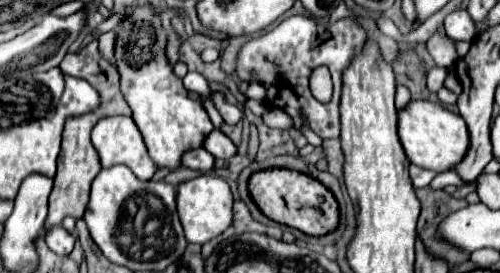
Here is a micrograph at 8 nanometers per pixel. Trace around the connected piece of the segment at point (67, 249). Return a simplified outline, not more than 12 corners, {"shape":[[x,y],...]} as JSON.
{"shape":[[61,225],[45,233],[45,243],[57,255],[69,255],[75,237]]}

